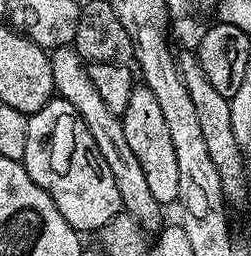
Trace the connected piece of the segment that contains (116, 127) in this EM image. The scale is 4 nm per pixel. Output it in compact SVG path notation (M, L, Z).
M73 47L53 50L50 53L50 62L52 63L52 77L57 96L72 103L72 107L76 107L80 119L84 119L88 131L92 131L92 139L96 139L96 147L100 151L100 155L104 155L104 161L112 170L112 175L116 178L116 187L120 187L123 210L131 213L146 230L161 230L164 225L164 220L162 221L164 206L156 201L151 188L148 187L140 162L136 160L136 154L132 152L132 147L124 135L121 116L108 111L104 99L100 99L100 91L96 91L96 86L92 84L87 62L82 60Z

